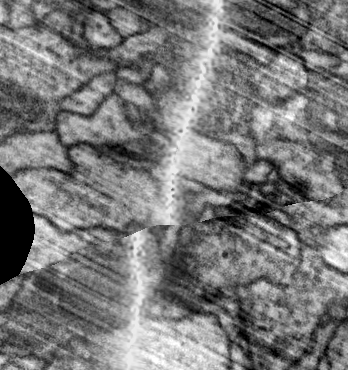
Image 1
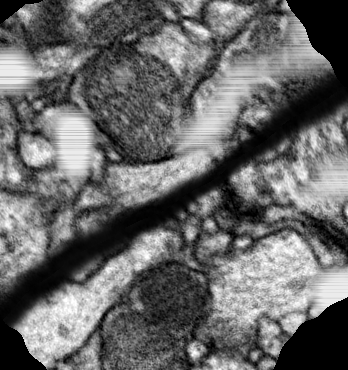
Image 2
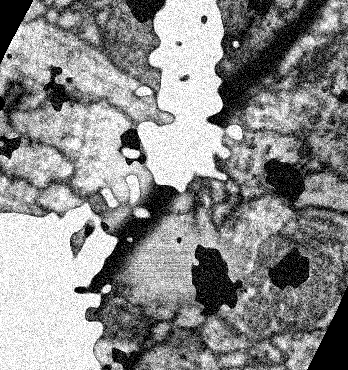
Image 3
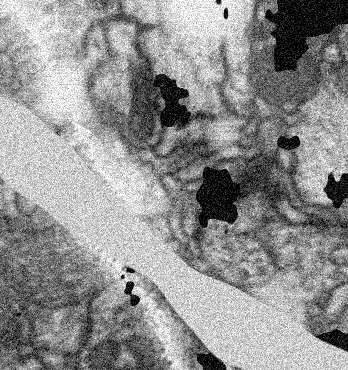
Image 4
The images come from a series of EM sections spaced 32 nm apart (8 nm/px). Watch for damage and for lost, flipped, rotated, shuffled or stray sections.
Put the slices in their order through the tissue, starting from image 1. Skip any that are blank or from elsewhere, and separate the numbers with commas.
1, 4, 2, 3

